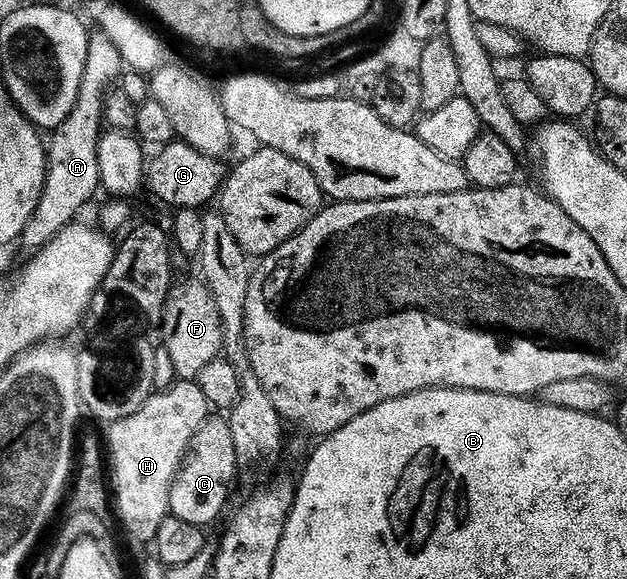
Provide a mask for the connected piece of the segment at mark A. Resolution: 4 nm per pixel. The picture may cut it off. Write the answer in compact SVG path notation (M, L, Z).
M80 87L78 105L72 115L58 129L53 130L54 142L48 145L48 168L46 170L46 187L38 204L38 210L31 217L28 227L20 238L30 251L39 251L69 225L79 220L78 212L100 193L101 171L100 151L98 145L104 134L103 109L107 96L102 89L83 89Z

